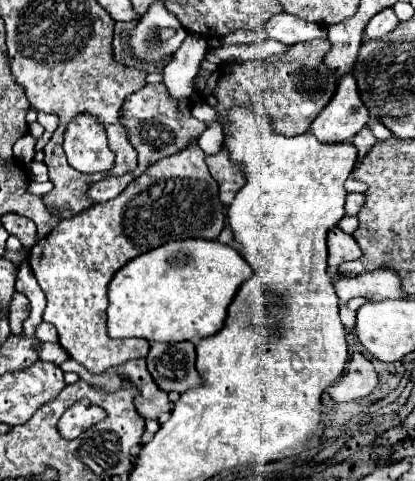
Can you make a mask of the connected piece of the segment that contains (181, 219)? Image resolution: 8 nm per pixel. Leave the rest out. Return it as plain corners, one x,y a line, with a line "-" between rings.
196,138
174,156
152,164
120,196
62,220
30,250
28,258
46,294
44,320
56,326
60,346
92,374
102,374
128,360
144,358
150,350
148,340
110,340
106,336
108,282
128,260
170,240
218,238
224,222
226,214
218,198
218,184
204,164
204,152
198,148

